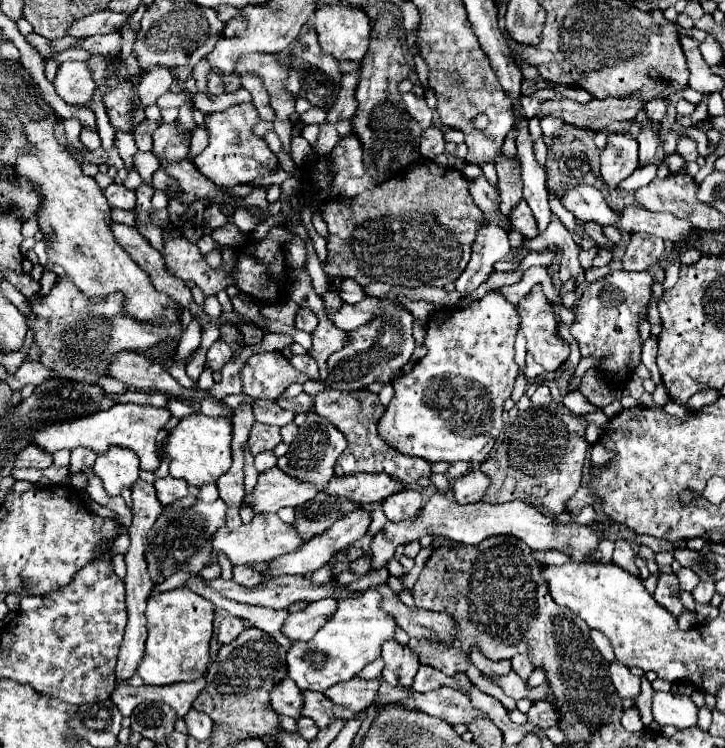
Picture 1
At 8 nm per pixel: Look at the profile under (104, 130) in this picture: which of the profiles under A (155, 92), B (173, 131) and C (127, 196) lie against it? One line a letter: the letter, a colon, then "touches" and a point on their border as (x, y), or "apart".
A: apart
B: apart
C: apart

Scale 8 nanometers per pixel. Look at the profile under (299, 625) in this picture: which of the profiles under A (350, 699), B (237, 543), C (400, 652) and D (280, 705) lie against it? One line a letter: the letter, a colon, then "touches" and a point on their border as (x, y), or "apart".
A: apart
B: apart
C: apart
D: apart

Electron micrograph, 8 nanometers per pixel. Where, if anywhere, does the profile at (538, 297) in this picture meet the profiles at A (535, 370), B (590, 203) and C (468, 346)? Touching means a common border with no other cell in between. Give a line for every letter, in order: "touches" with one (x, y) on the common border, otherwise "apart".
A: touches (537, 362)
B: apart
C: touches (518, 316)

